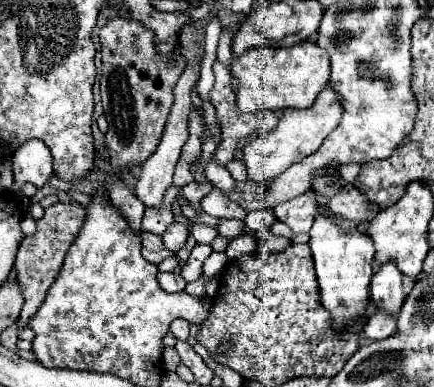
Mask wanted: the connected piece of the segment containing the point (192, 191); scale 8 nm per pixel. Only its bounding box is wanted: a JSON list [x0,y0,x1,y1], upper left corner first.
[184,182,212,210]

